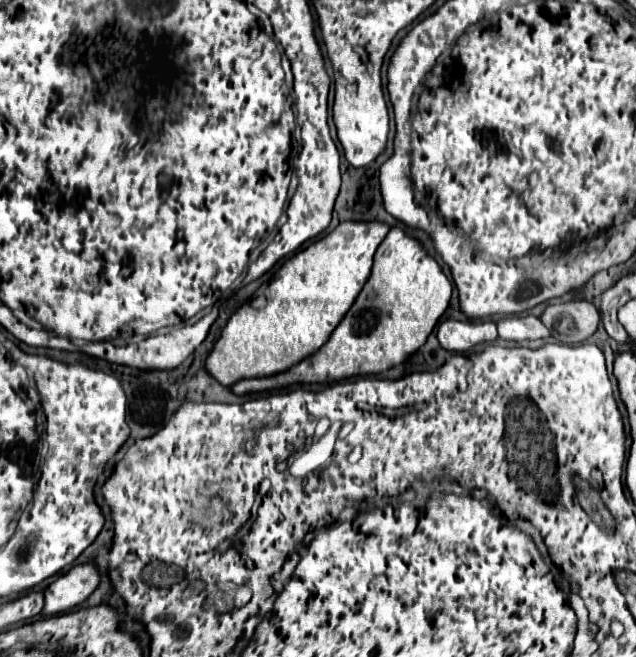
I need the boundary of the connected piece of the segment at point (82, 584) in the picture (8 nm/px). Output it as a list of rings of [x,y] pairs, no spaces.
[[[92,564],[72,566],[44,590],[44,616],[68,612],[82,604],[98,586],[100,576]]]

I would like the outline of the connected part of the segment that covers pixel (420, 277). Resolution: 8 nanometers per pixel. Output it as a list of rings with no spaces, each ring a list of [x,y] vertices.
[[[394,226],[384,242],[378,246],[368,282],[364,284],[356,302],[336,326],[328,342],[290,370],[264,378],[238,380],[232,386],[232,392],[248,394],[282,388],[294,382],[318,384],[344,380],[344,376],[350,378],[384,372],[404,362],[420,346],[424,346],[440,316],[446,312],[450,296],[452,282],[444,274],[442,266],[426,252],[418,238],[412,238],[404,230]]]

